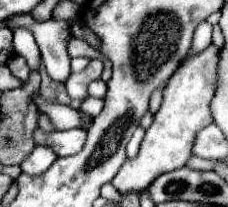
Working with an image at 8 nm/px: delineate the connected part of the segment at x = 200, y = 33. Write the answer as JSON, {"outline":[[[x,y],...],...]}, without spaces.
{"outline":[[[199,23],[199,27],[195,29],[195,35],[193,35],[193,43],[191,43],[191,49],[189,49],[189,53],[185,55],[185,59],[183,61],[187,61],[191,55],[197,55],[197,53],[201,53],[203,49],[205,49],[205,45],[209,45],[211,43],[211,25],[209,23]]]}

